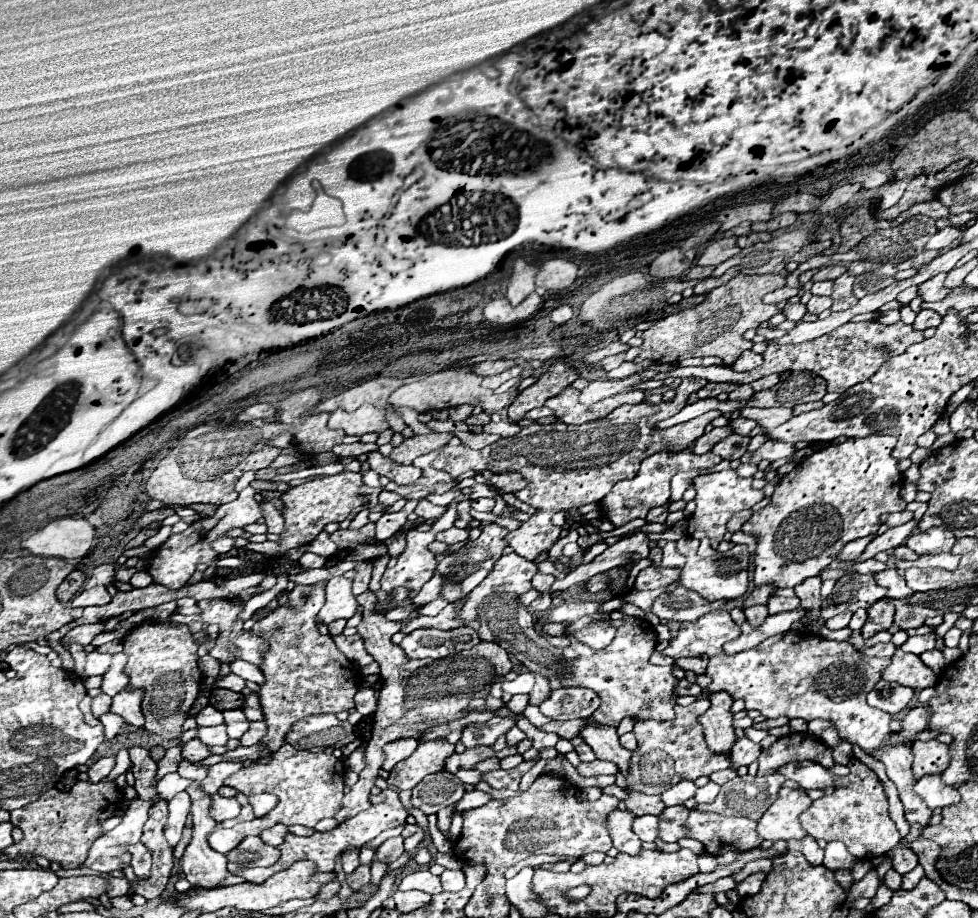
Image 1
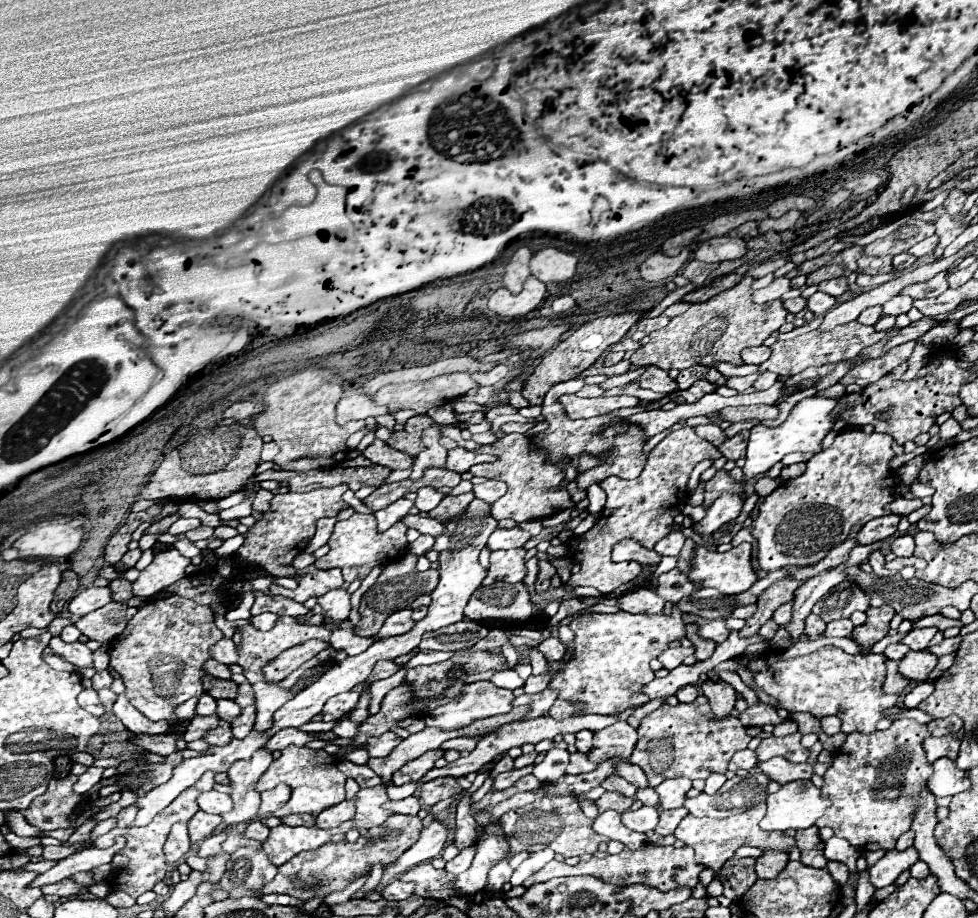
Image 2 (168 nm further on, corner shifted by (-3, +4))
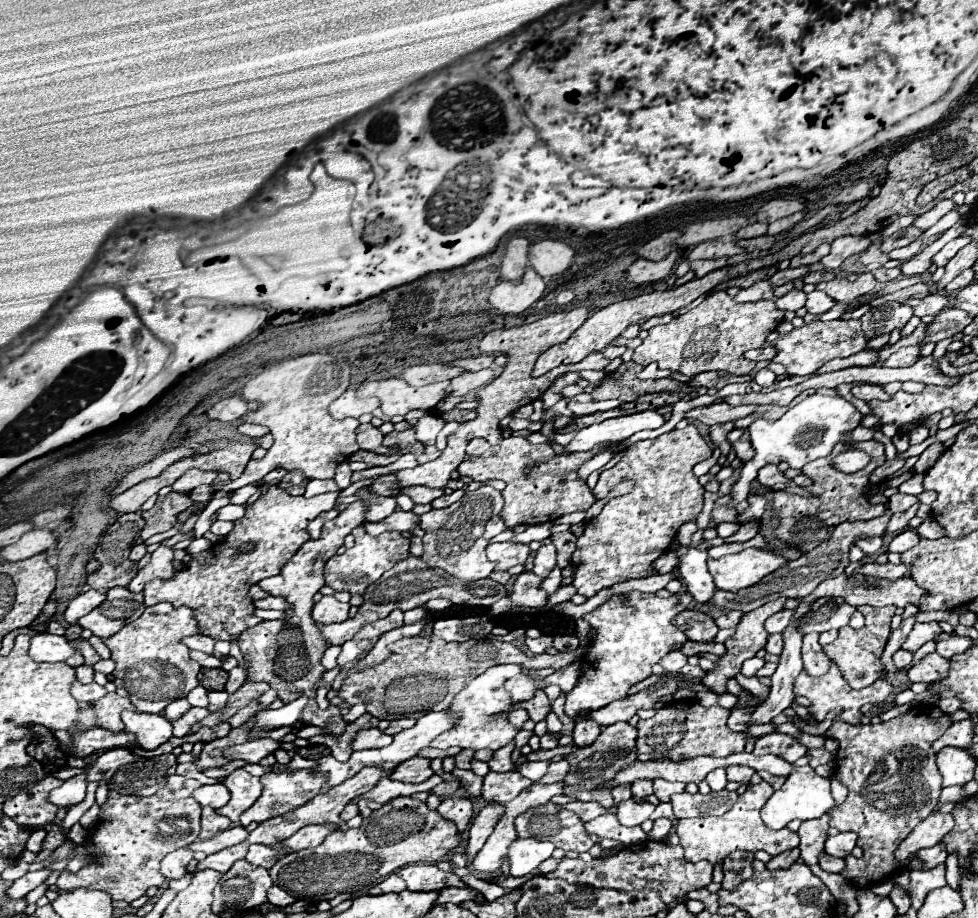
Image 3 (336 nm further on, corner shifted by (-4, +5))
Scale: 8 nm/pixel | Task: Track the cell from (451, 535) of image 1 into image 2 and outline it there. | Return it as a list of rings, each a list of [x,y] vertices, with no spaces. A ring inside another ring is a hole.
[[[409,515],[403,523],[407,527],[413,527],[413,529],[417,529],[421,533],[427,533],[427,535],[433,535],[433,537],[439,537],[439,533],[443,535],[443,531],[445,531],[445,525],[431,519],[431,517],[419,517],[419,515],[413,517],[413,515]]]

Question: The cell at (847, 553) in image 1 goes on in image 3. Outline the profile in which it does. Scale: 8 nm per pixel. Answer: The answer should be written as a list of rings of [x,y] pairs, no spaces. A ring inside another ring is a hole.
[[[920,502],[914,504],[914,506],[912,506],[910,510],[906,510],[906,512],[898,512],[898,514],[894,514],[894,516],[890,518],[890,524],[888,524],[888,530],[886,530],[886,532],[890,532],[890,534],[898,534],[898,532],[902,532],[902,530],[908,526],[908,522],[916,516],[918,506],[920,506]]]

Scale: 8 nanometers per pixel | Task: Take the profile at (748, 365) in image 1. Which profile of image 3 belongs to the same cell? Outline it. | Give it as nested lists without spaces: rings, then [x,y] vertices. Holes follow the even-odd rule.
[[[766,346],[766,348],[758,348],[758,350],[750,350],[746,352],[748,360],[760,362],[760,360],[772,360],[776,356],[776,348],[774,346]]]

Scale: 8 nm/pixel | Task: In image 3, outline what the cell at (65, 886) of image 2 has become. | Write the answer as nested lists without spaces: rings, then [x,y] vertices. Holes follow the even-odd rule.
[[[170,776],[166,786],[160,788],[154,796],[134,796],[134,794],[124,796],[110,790],[106,802],[100,808],[96,828],[88,834],[86,840],[86,844],[94,844],[96,848],[100,848],[102,856],[94,856],[78,872],[72,874],[62,872],[56,886],[64,892],[80,886],[96,888],[108,892],[112,900],[126,900],[126,902],[144,896],[144,892],[150,886],[162,886],[166,880],[160,874],[162,858],[198,840],[202,808],[196,800],[192,800],[192,792],[198,786],[200,786],[198,780],[182,778],[180,782],[174,782]],[[176,818],[186,818],[190,824],[188,830],[170,824]]]

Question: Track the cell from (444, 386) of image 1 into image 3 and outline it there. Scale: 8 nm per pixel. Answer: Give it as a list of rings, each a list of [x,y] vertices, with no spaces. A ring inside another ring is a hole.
[[[388,378],[388,380],[374,380],[374,382],[362,382],[362,386],[356,390],[358,396],[374,396],[380,400],[382,412],[392,416],[404,416],[410,410],[434,410],[436,404],[446,396],[446,386],[450,382],[436,382],[426,386],[410,386],[402,378]]]

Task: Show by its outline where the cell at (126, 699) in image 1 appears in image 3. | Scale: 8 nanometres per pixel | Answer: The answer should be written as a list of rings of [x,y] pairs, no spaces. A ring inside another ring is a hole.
[[[126,710],[122,712],[122,722],[126,724],[126,730],[136,736],[142,750],[156,750],[172,736],[172,724],[156,714],[136,714]]]

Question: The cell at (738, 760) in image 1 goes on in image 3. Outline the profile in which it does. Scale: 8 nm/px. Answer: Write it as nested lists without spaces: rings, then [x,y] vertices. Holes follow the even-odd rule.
[[[730,766],[726,772],[728,772],[728,780],[738,782],[738,784],[748,784],[754,774],[754,770],[746,766]]]

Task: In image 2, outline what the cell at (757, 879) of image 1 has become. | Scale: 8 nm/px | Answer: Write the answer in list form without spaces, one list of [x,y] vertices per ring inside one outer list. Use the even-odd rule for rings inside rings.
[[[767,851],[757,859],[755,871],[757,871],[757,879],[773,879],[777,877],[777,873],[787,865],[789,857],[785,851]]]

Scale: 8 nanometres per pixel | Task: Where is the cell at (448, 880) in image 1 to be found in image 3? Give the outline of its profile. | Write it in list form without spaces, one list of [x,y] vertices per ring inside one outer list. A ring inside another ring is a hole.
[[[488,804],[480,810],[480,814],[476,816],[476,820],[470,826],[470,838],[468,838],[468,846],[466,846],[466,854],[468,854],[468,862],[474,860],[474,856],[482,850],[484,842],[488,840],[488,836],[492,834],[494,826],[498,824],[498,820],[502,818],[504,806],[502,804]]]

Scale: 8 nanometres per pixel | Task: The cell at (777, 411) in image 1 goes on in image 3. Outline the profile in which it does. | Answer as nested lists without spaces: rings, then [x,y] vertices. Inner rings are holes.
[[[714,402],[708,406],[692,408],[690,412],[686,412],[686,418],[694,418],[706,426],[712,426],[712,424],[724,424],[730,420],[744,418],[744,416],[752,414],[756,408],[758,406],[730,406],[726,402]]]

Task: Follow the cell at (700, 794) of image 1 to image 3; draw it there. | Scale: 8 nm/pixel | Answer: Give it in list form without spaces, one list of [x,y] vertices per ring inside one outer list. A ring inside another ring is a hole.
[[[716,768],[706,776],[706,782],[710,784],[712,790],[724,790],[726,788],[726,770],[724,768]]]

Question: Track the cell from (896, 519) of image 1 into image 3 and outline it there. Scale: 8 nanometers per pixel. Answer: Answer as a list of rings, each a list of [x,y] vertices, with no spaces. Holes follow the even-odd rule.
[[[894,494],[890,496],[890,510],[892,512],[902,512],[902,510],[908,510],[912,504],[916,504],[918,498],[916,496],[908,496],[908,494]]]

